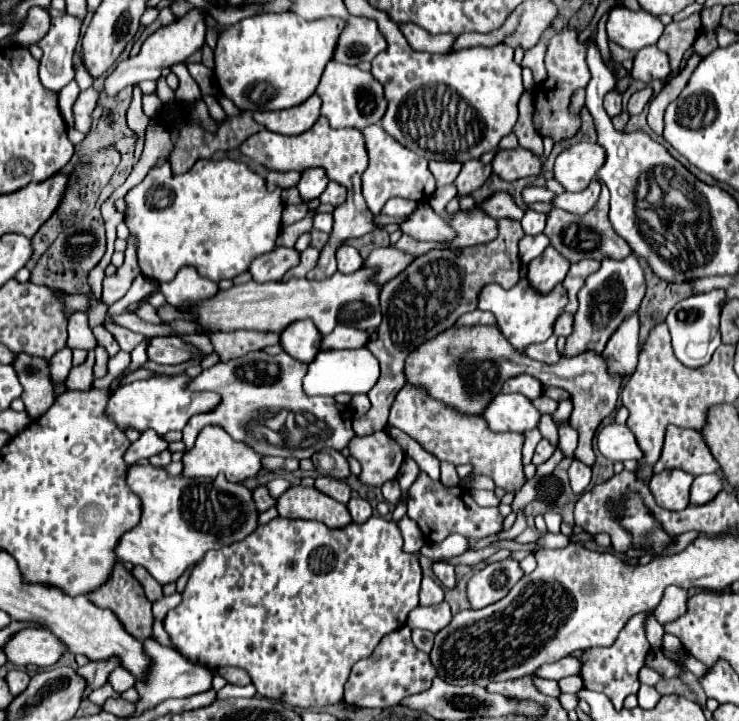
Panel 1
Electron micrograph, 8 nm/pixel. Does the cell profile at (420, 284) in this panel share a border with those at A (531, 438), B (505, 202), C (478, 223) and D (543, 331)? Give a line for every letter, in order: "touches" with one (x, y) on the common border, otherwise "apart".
A: apart
B: touches (509, 218)
C: touches (485, 243)
D: touches (498, 285)

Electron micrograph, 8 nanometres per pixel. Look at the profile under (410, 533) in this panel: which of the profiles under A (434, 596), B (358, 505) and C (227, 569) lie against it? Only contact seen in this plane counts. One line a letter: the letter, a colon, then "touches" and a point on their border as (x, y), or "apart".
A: apart
B: apart
C: touches (403, 541)

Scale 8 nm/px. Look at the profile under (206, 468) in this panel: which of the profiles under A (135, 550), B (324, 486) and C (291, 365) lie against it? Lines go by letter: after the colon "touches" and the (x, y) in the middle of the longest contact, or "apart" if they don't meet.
A: touches (209, 477)
B: apart
C: touches (230, 435)

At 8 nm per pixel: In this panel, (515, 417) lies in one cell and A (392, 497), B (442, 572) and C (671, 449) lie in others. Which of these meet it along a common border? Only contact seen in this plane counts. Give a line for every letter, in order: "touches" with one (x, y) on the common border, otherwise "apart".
A: apart
B: apart
C: apart

